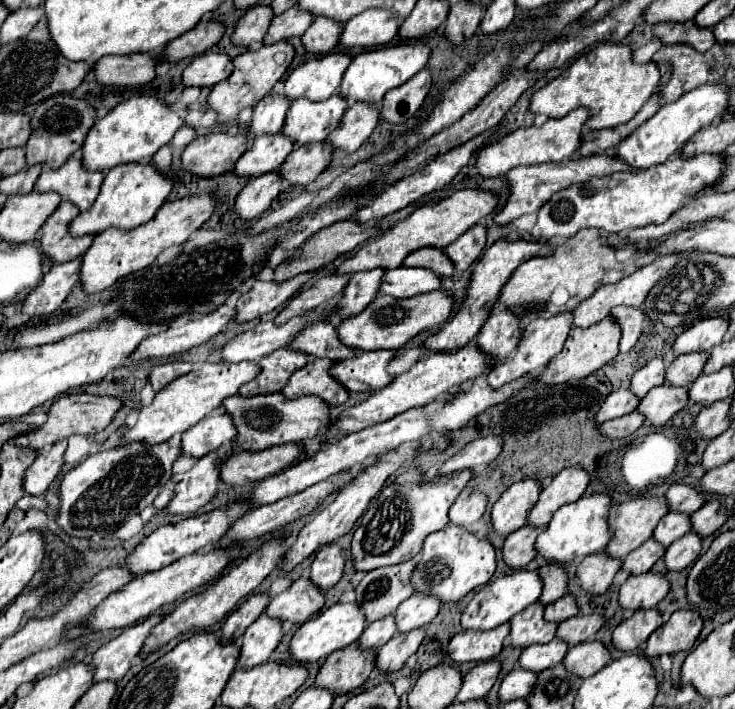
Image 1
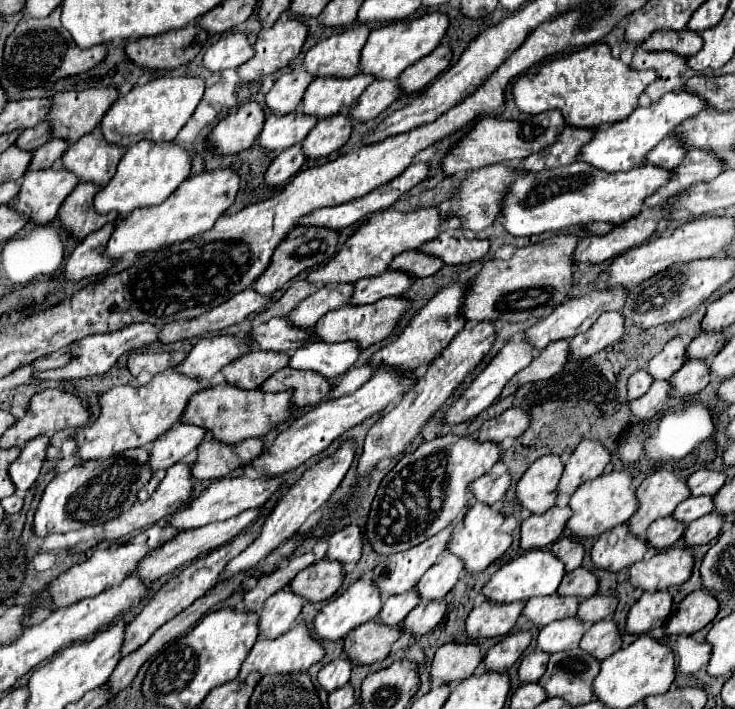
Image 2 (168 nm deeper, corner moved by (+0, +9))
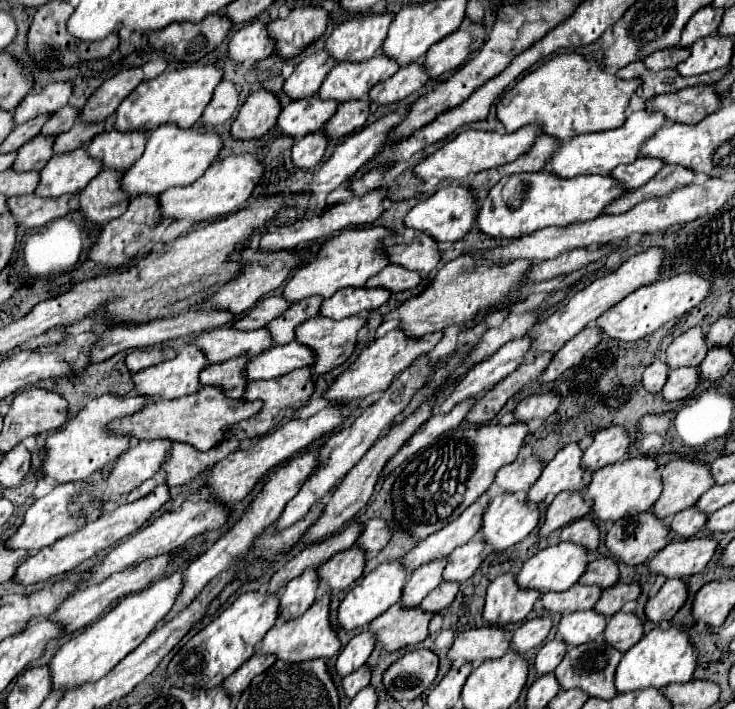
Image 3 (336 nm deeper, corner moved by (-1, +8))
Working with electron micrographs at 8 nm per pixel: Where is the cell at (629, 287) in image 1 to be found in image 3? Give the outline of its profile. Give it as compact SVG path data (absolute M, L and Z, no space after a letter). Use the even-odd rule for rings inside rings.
M528 336L506 342L496 354L492 354L490 358L486 358L484 362L474 366L464 376L464 380L458 382L458 386L452 390L452 394L440 404L440 412L448 414L456 404L460 404L468 398L476 398L476 396L480 396L480 392L498 384L504 376L508 376L512 370L516 370L524 362L528 344L530 344Z

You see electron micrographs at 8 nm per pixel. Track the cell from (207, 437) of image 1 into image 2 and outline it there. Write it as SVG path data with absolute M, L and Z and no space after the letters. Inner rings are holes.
M177 423L175 427L171 427L171 431L167 431L167 435L155 439L151 447L151 467L157 471L179 463L181 459L185 459L185 455L197 451L207 435L209 431L199 425Z

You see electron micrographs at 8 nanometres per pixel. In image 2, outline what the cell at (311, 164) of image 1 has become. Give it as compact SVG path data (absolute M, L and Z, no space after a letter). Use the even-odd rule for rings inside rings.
M339 115L339 119L327 119L327 123L317 123L309 135L303 139L303 155L307 159L321 159L339 151L351 135L351 119Z

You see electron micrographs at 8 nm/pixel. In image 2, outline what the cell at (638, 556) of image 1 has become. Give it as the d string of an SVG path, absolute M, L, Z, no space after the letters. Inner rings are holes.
M663 517L649 525L643 539L655 551L663 551L669 549L683 535L683 531L685 531L683 523L677 523L673 517Z

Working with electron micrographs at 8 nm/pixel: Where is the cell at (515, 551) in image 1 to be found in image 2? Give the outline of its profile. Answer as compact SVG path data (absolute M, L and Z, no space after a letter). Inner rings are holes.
M551 507L543 515L531 515L521 523L521 543L523 551L543 549L555 543L563 533L563 523L569 519L569 507Z

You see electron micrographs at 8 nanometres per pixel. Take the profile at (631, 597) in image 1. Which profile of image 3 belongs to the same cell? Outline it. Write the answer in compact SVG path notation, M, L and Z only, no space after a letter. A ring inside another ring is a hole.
M712 536L672 540L662 552L650 560L650 570L666 578L686 578L706 568L714 556L718 540Z

